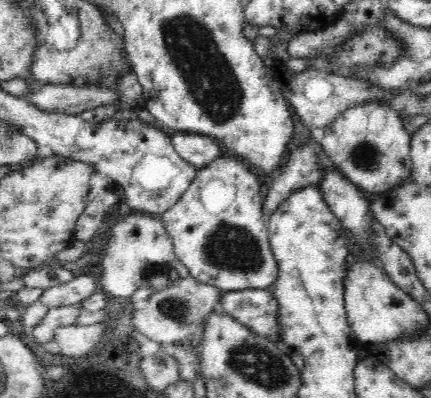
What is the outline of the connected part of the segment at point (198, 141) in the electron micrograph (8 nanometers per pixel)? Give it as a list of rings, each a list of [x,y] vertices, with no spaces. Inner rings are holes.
[[[175,132],[172,133],[171,141],[175,151],[186,162],[199,169],[220,158],[224,151],[220,148],[219,142],[212,138],[198,133]]]

